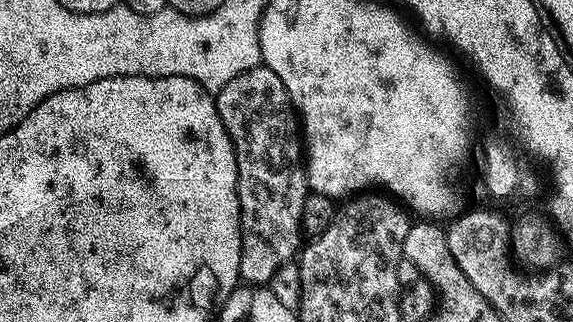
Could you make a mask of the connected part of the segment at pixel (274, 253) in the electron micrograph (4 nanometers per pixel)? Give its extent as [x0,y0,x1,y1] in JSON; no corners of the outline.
[215,63,309,287]

